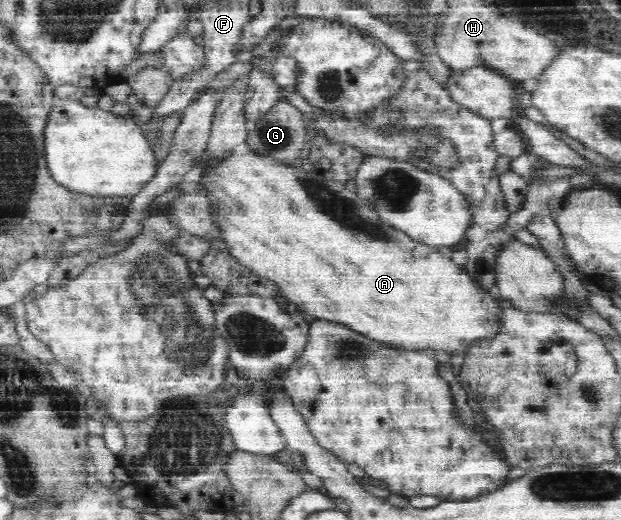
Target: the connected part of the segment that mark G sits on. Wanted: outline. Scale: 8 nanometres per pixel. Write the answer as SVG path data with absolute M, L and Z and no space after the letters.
M280 99L260 121L256 121L255 127L247 135L246 142L254 156L270 158L282 166L291 167L300 159L300 150L306 135L308 133L300 110L286 100Z

